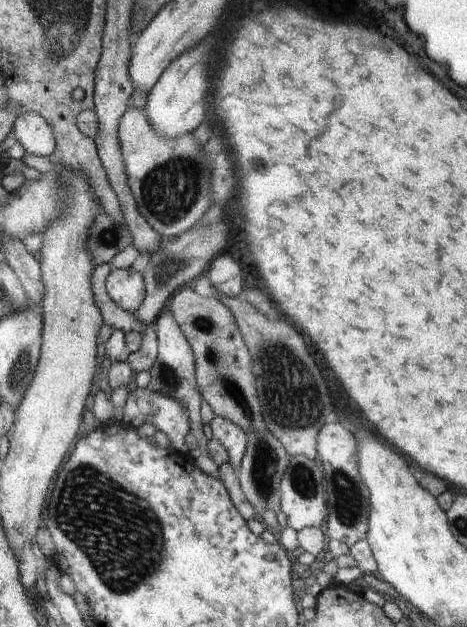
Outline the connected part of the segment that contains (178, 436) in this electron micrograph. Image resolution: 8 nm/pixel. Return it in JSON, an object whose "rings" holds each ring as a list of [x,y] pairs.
{"rings":[[[135,385],[130,386],[130,394],[126,404],[122,407],[123,417],[121,423],[130,427],[138,428],[142,425],[152,424],[156,431],[164,432],[170,438],[171,449],[182,455],[189,455],[188,446],[184,444],[184,438],[190,431],[190,416],[186,408],[178,400],[164,396],[160,392],[154,392],[150,388],[139,388]]]}

